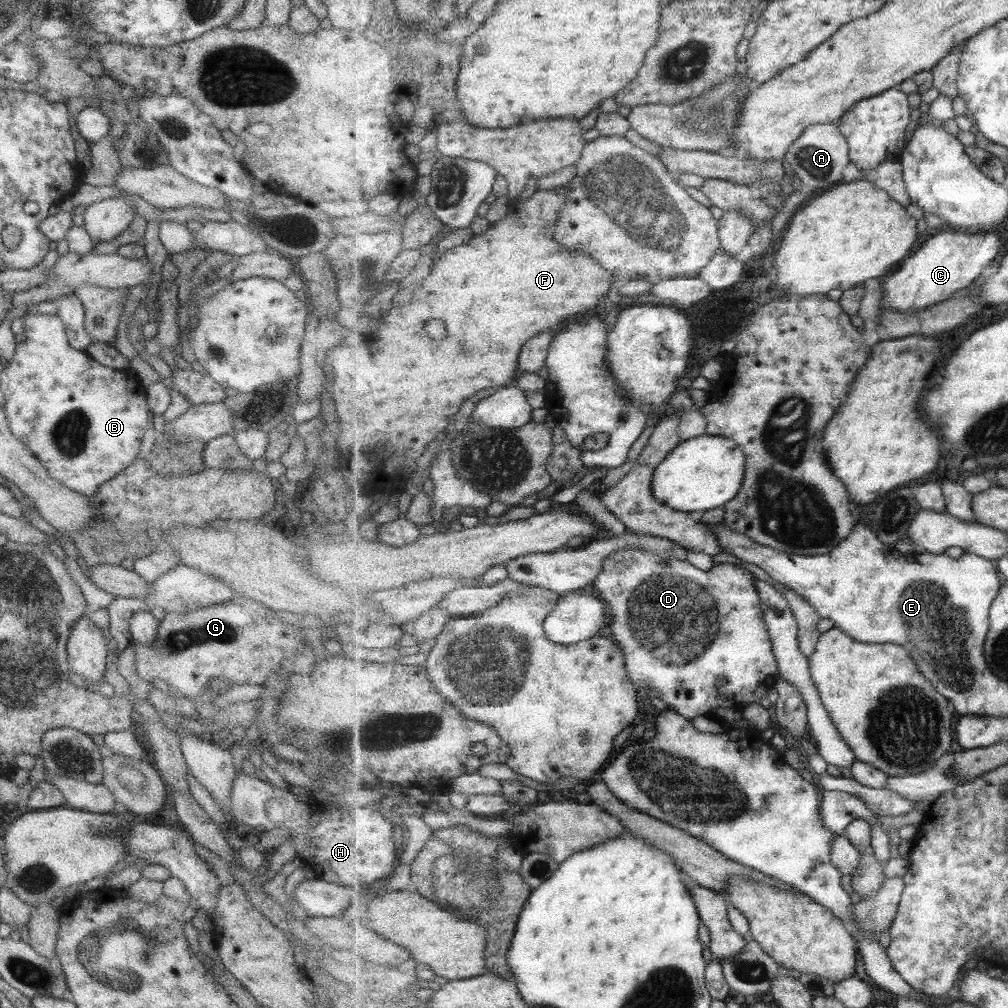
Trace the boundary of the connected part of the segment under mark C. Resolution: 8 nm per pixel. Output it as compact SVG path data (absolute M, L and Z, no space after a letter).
M950 230L934 236L914 256L905 260L900 270L888 277L883 287L883 312L894 310L902 314L916 314L955 298L974 286L984 270L1000 254L1000 232L982 231L979 234Z

